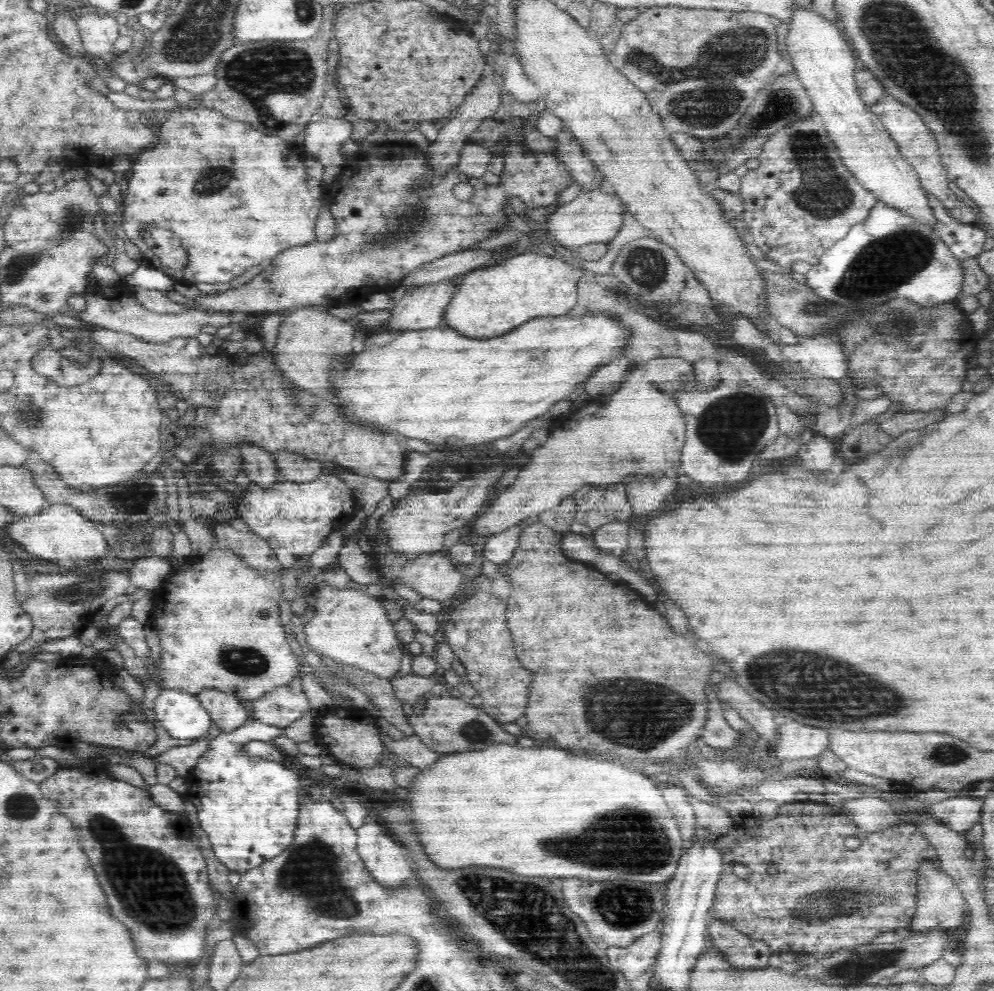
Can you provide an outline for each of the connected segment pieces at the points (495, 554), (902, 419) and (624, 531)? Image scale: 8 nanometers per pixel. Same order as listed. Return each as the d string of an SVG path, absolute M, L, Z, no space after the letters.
M533 516L530 519L522 519L522 524L514 524L508 528L508 530L501 532L499 535L492 536L486 540L484 544L479 545L479 549L482 550L484 560L492 562L499 566L508 562L513 557L513 552L518 548L520 538L522 538L522 530L526 528L527 524L534 521L541 522L539 519L541 516Z
M936 408L936 410L901 410L890 416L880 424L886 432L893 437L900 436L906 430L914 430L934 422L934 420L942 420L944 418L944 408Z
M614 521L593 530L589 535L592 545L604 556L620 557L628 550L629 524L625 521Z

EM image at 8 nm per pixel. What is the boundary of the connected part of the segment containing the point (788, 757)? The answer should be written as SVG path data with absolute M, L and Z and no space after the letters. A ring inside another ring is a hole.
M786 718L779 726L782 740L778 748L780 761L794 761L818 757L830 750L830 734L824 728L806 726L802 722Z

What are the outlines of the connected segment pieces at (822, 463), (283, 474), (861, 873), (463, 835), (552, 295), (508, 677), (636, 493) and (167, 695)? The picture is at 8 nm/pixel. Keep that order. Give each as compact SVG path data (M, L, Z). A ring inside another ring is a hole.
M815 433L807 444L800 444L794 455L806 468L830 468L832 457L837 450L835 439Z
M286 448L273 449L270 454L278 470L277 478L287 478L296 482L316 478L323 464L300 453L290 452Z
M829 797L828 802L832 802L832 804L812 804L812 800L804 800L802 804L794 804L793 803L785 803L785 804L780 804L779 808L776 808L776 818L774 816L768 816L768 817L758 817L758 816L752 816L752 814L749 814L748 816L746 815L730 815L728 813L728 818L730 818L730 830L728 832L724 832L724 834L720 834L720 836L716 836L710 828L705 828L704 831L704 839L705 840L713 840L711 842L711 846L716 849L716 851L720 851L720 858L722 862L722 870L720 876L717 878L717 885L716 885L716 890L714 892L714 896L712 896L712 906L710 906L709 914L708 917L716 917L716 918L721 918L722 920L727 920L732 924L734 929L736 929L738 932L744 933L746 936L750 937L752 940L757 940L760 942L766 943L768 947L770 947L770 950L772 953L775 954L780 954L782 952L798 952L799 954L802 955L810 955L812 957L815 956L820 956L822 954L826 954L826 952L830 952L830 950L834 950L836 946L854 946L854 944L864 944L864 943L870 943L874 941L874 938L877 936L880 936L880 934L884 934L884 932L888 932L889 930L894 930L895 928L911 928L911 924L913 923L913 918L914 915L916 914L917 911L917 904L918 904L918 871L919 868L926 863L926 865L934 865L936 869L940 869L940 871L943 870L943 861L939 859L939 857L935 856L934 853L934 848L931 845L931 842L920 832L916 831L914 828L902 828L902 824L896 824L894 828L878 828L878 829L873 829L872 832L867 830L866 828L863 828L862 825L856 824L855 820L852 820L852 813L846 812L846 808L844 808L845 804L841 800L841 798L834 798L834 797ZM848 836L857 836L861 840L861 845L856 848L856 849L848 849L844 845L844 840ZM731 845L731 851L728 851L725 847ZM732 862L738 862L740 864L744 864L744 866L748 866L748 870L750 870L750 876L748 878L738 878L736 874L732 871L732 868L730 867L730 864ZM770 866L774 866L776 868L776 874L770 874L770 872L767 872L767 867L770 868Z
M498 742L489 745L486 749L473 749L440 754L434 764L420 770L418 776L410 780L408 792L408 814L412 818L412 828L418 834L418 842L424 848L424 854L428 860L442 868L442 870L458 870L466 868L470 864L484 864L490 868L504 868L512 870L522 876L548 876L548 878L580 878L584 881L604 882L608 880L629 879L633 882L666 883L676 873L679 858L685 853L682 849L682 841L678 837L678 827L674 823L668 806L664 804L660 784L650 782L652 778L646 778L638 774L636 770L630 770L623 764L618 764L610 759L598 758L575 752L566 752L564 749L552 746L533 746L522 748L518 745L510 745L506 742Z
M526 252L512 258L504 258L466 274L442 316L444 326L458 330L462 336L486 340L486 338L507 335L532 318L560 318L574 308L577 299L577 282L582 276L583 272L580 268L560 261L557 256L550 257L542 252L537 254Z
M473 585L472 596L450 612L444 628L437 636L438 643L446 642L452 648L454 658L458 658L466 669L468 683L482 697L482 710L500 724L522 722L526 696L532 681L530 670L516 662L510 630L504 624L504 610L505 601L492 597L490 592L477 591Z
M651 473L646 476L633 476L625 485L628 503L636 516L656 512L656 508L660 508L664 500L672 500L672 494L666 492L676 492L674 478L666 476L654 478Z
M161 686L154 704L156 719L173 738L200 739L212 726L211 716L198 695Z

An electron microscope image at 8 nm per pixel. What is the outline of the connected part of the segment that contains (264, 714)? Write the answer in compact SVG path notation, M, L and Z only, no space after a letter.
M298 674L286 684L280 684L250 700L254 719L281 728L288 727L303 713L311 711L308 703Z

